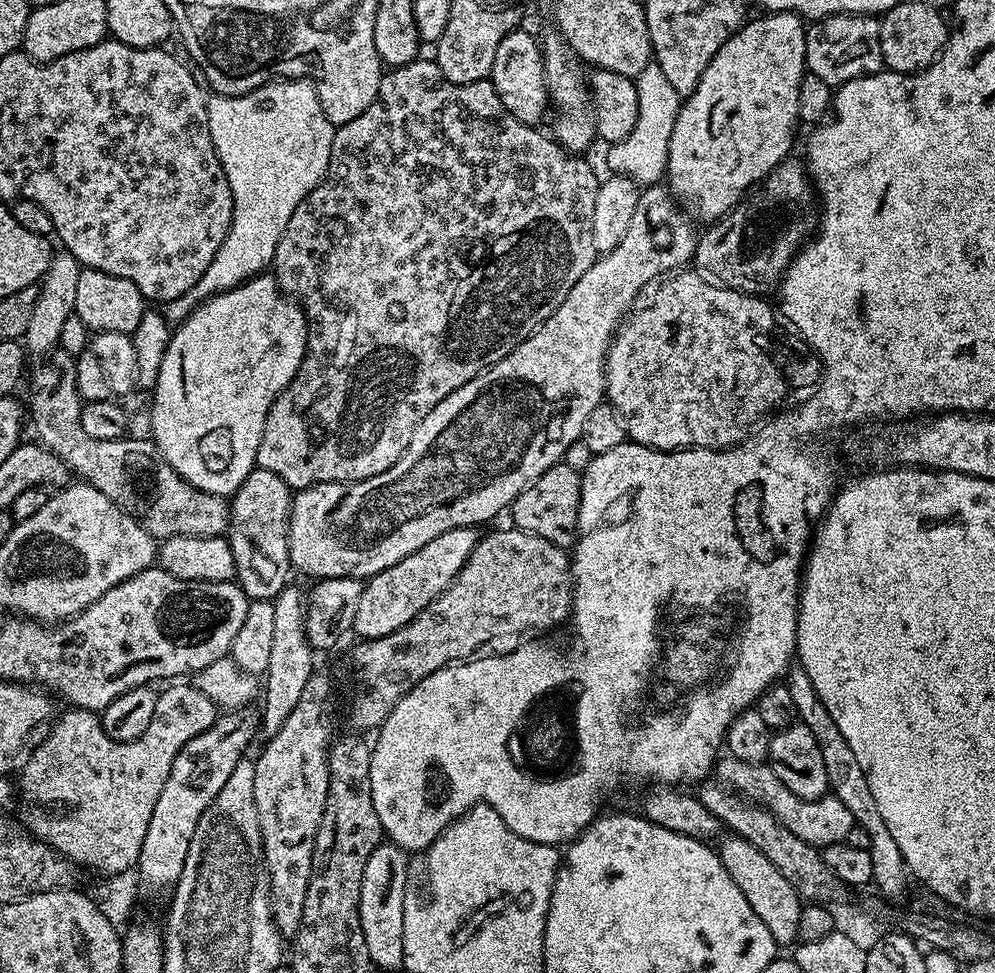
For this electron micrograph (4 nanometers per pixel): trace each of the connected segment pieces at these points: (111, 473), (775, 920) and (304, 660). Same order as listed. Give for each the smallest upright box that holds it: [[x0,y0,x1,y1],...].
[[26,347,230,542],[719,834,802,945],[262,586,314,737]]

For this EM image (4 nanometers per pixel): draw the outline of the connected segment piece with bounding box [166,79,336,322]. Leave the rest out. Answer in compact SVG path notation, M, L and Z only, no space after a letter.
M309 81L269 82L241 96L208 96L208 125L214 150L232 191L232 229L206 274L186 294L167 301L166 316L179 322L210 296L245 284L271 265L290 214L324 179L336 128L322 114Z

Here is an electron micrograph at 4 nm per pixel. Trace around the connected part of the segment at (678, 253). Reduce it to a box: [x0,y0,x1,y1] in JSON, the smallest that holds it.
[288,183,698,581]

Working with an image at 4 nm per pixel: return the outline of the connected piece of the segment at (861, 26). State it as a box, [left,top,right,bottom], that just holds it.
[804,12,884,86]

